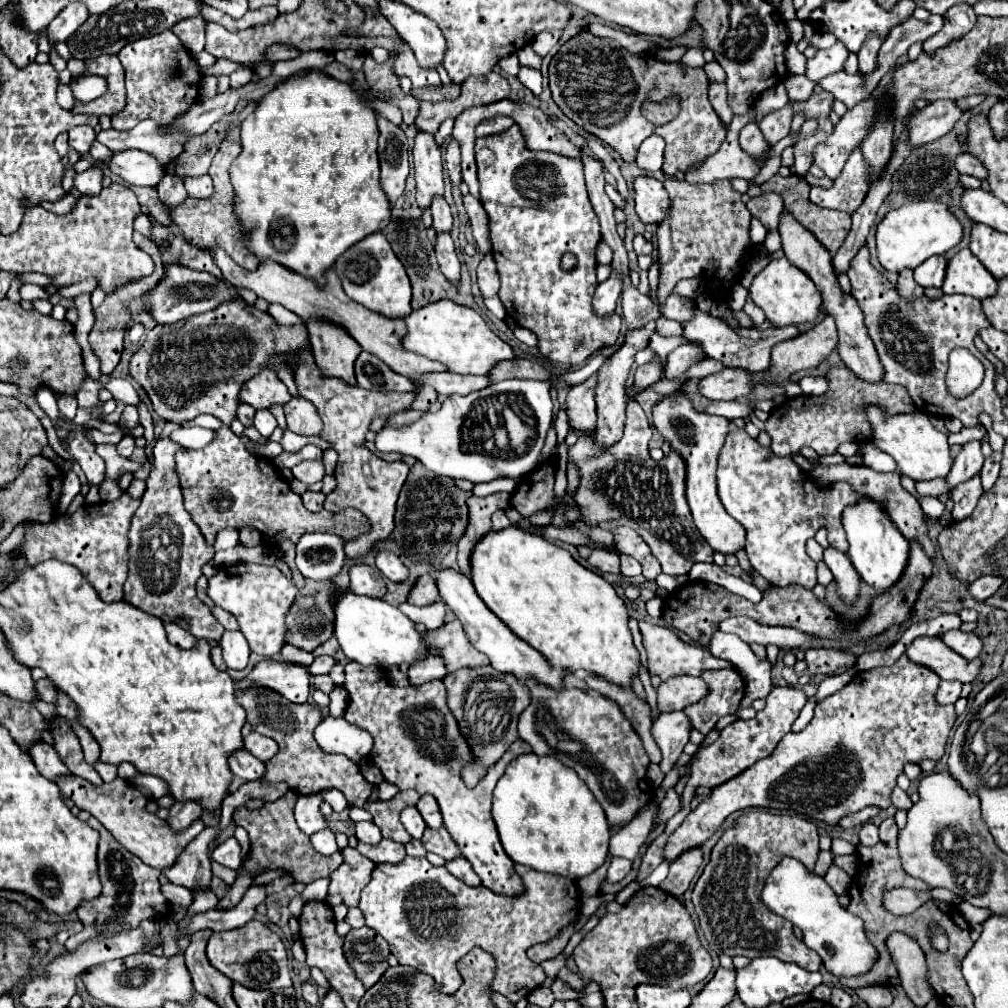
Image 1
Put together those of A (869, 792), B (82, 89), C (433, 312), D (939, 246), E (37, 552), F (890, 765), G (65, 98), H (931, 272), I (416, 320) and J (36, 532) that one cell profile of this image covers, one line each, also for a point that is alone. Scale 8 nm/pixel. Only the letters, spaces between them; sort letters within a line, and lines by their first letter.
A F
B
C I
D
E J
G
H

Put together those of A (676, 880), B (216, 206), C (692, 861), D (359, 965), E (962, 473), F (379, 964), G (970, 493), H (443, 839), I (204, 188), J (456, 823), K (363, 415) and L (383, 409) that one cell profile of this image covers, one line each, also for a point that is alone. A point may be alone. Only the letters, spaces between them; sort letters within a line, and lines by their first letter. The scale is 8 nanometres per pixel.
A C
B
D F
E
G
H
I
J
K L

